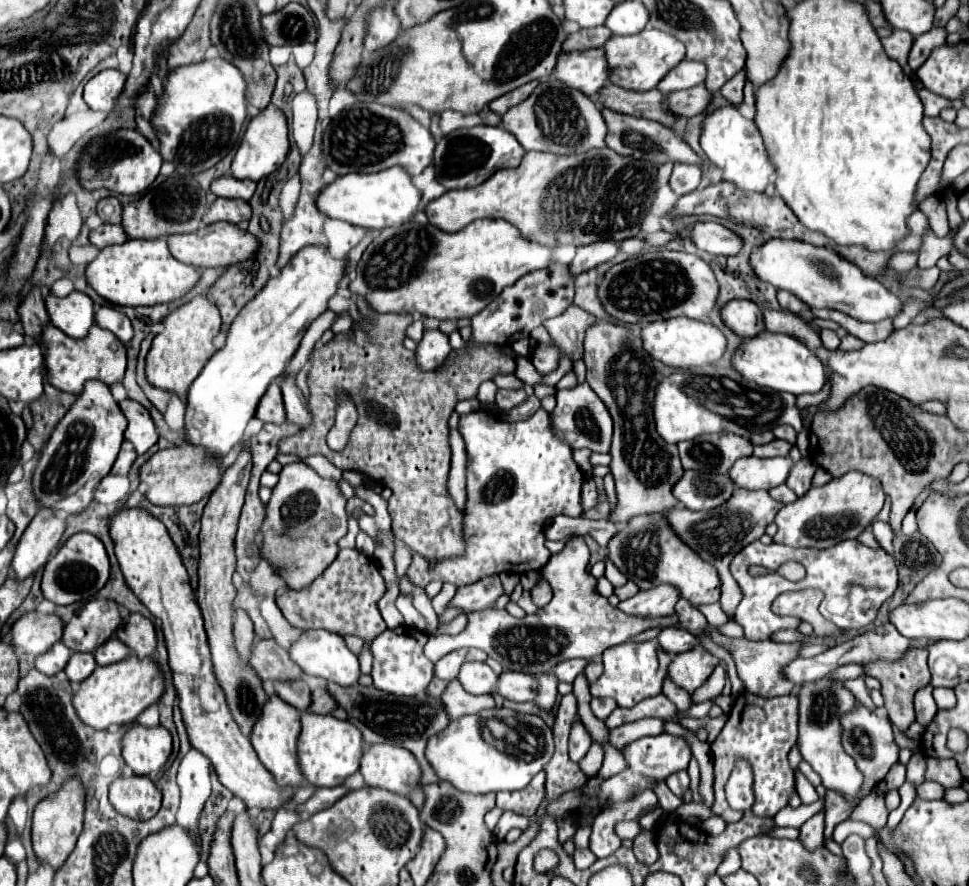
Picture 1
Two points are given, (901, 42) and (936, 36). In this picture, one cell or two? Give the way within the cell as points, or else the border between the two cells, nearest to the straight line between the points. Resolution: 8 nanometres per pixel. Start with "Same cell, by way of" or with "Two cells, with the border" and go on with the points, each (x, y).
Two cells, with the border (914, 37), (913, 47), (911, 48), (908, 57), (909, 66), (911, 67), (911, 70), (914, 71)

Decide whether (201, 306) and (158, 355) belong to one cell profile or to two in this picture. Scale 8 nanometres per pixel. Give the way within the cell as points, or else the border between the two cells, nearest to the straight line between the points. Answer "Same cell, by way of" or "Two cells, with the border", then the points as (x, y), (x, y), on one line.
Same cell, by way of (190, 325), (168, 347), (159, 350)

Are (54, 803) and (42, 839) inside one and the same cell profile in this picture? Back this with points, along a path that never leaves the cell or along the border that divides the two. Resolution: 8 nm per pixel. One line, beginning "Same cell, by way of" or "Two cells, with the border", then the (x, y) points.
Same cell, by way of (41, 820)

